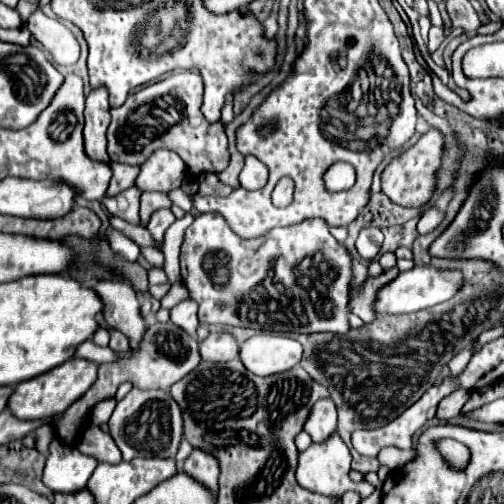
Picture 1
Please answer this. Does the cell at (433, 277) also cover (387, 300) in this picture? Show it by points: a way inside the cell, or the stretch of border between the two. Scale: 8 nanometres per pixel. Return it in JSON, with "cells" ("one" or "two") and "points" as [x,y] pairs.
{"cells":"one","points":[[406,281]]}

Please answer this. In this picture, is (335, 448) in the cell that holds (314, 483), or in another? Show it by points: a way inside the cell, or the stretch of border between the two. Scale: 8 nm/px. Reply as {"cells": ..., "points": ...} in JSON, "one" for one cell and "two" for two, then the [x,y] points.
{"cells":"one","points":[[320,466]]}

